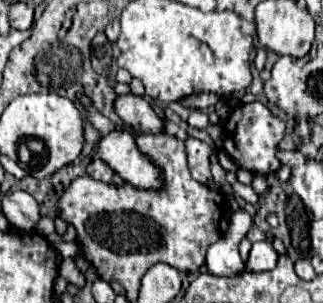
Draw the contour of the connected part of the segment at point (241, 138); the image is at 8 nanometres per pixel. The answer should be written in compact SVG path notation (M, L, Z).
M242 103L238 107L234 107L234 111L230 113L226 125L226 139L224 139L224 151L230 155L230 159L234 159L238 163L240 169L246 169L250 173L258 173L258 175L268 175L274 173L280 167L280 161L276 159L276 151L278 151L278 143L284 137L284 121L274 117L262 103Z

